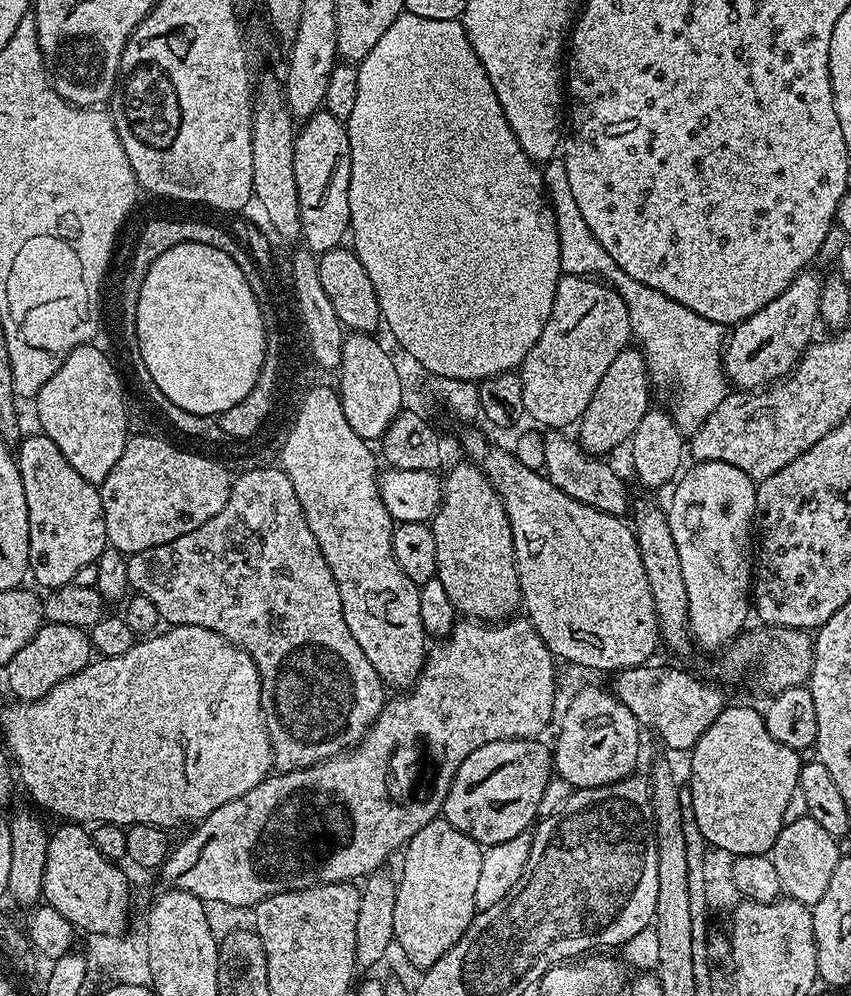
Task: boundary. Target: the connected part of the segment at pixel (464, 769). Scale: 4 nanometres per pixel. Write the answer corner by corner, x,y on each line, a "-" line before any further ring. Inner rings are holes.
536,738
499,740
474,750
454,774
444,799
443,819
482,846
510,842
510,838
529,831
544,800
548,779
554,776
553,753
540,742

